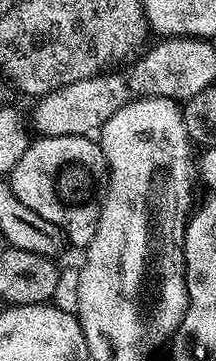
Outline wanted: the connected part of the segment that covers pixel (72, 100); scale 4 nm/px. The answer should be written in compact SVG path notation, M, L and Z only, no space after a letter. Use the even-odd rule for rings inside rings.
M101 73L84 80L75 80L71 84L42 94L33 111L35 133L44 137L60 137L61 135L88 136L94 134L126 104L129 94L124 79L119 75Z

